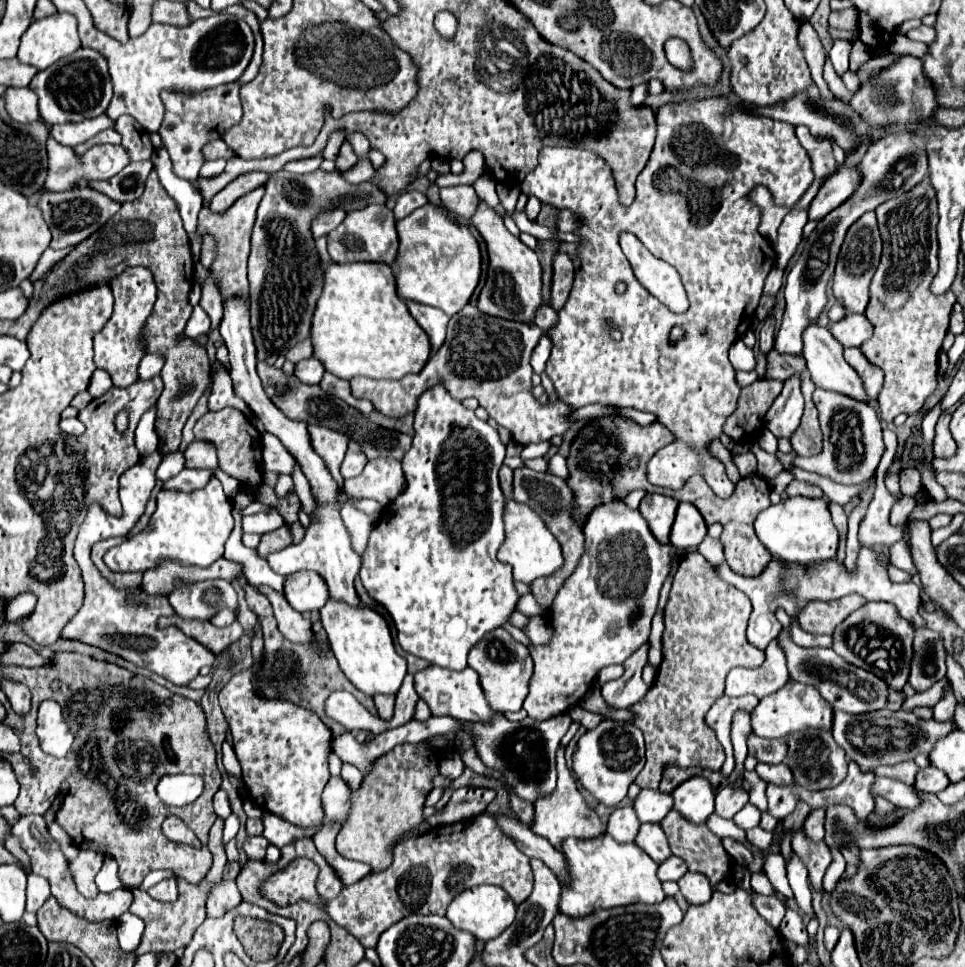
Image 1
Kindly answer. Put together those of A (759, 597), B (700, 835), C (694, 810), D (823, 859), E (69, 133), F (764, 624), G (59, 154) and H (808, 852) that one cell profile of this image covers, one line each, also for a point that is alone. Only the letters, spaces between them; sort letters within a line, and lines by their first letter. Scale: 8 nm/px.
A F
B
C
D H
E
G

